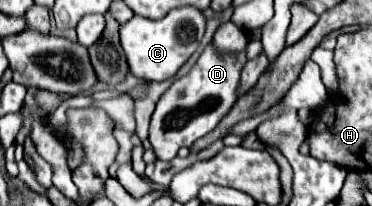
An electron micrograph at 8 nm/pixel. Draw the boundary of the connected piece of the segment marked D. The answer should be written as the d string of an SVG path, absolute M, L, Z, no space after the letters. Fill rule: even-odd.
M207 44L203 54L199 56L197 64L191 68L189 74L175 80L165 94L159 98L157 108L151 118L149 128L149 142L157 154L159 160L173 160L177 156L177 150L183 146L191 146L195 140L209 134L233 108L239 96L239 82L241 82L241 70L247 62L245 50L243 52L223 52L219 54L213 44ZM189 112L197 112L189 118Z

